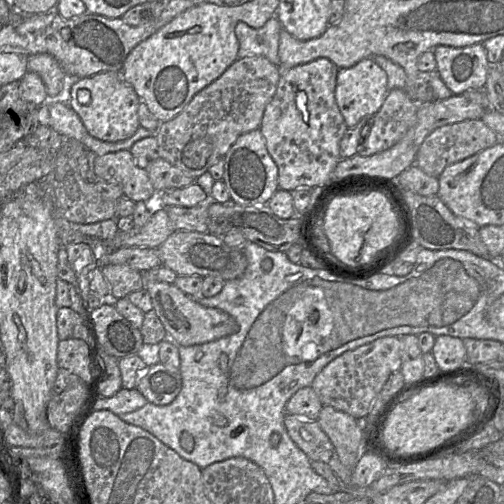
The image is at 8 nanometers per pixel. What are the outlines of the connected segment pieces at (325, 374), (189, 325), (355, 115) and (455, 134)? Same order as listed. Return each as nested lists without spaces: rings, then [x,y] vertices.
[[[381,337],[333,359],[316,375],[311,386],[323,405],[331,406],[363,421],[385,382],[393,373],[400,371],[401,365],[400,338]]]
[[[146,280],[153,309],[161,320],[168,339],[178,346],[191,346],[213,341],[231,335],[238,330],[238,324],[230,314],[212,307],[201,305],[196,298],[187,295],[173,283]]]
[[[372,58],[338,70],[335,99],[348,128],[357,125],[363,117],[373,117],[379,111],[389,92],[387,79],[386,72]]]
[[[481,119],[465,120],[441,126],[425,138],[416,154],[415,165],[426,174],[438,178],[447,166],[490,148],[500,140],[501,137]]]

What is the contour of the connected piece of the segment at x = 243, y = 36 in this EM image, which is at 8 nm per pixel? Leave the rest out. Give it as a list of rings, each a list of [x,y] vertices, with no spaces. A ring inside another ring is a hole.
[[[272,16],[263,27],[258,29],[250,27],[243,21],[238,22],[235,27],[239,41],[238,58],[263,56],[279,66],[278,49],[282,29],[276,16]]]

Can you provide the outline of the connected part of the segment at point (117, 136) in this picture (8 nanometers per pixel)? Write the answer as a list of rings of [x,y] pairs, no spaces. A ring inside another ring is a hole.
[[[107,71],[75,79],[70,85],[69,106],[79,115],[89,134],[99,140],[118,142],[130,138],[140,127],[138,107],[140,98],[127,84],[120,72]],[[87,89],[91,95],[88,105],[78,102],[78,92]]]

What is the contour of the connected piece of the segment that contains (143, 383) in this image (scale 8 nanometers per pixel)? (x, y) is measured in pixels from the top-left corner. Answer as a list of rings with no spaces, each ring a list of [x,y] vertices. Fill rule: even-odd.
[[[156,363],[147,367],[140,376],[136,388],[148,402],[167,405],[179,394],[181,386],[180,368]]]

